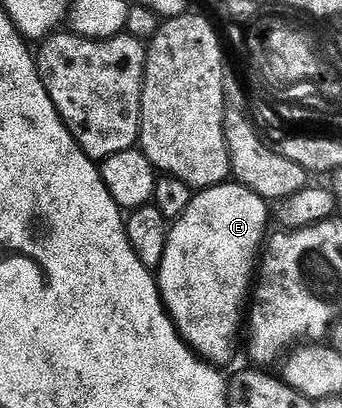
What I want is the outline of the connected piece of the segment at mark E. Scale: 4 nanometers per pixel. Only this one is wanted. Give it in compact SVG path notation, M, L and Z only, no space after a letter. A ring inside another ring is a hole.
M214 185L210 189L199 190L193 196L190 207L186 207L184 214L168 231L168 248L158 270L161 298L181 337L188 342L188 348L216 367L224 367L231 359L232 352L236 349L240 324L243 321L245 324L246 321L246 306L254 285L258 258L269 232L267 208L269 209L269 206L264 198L250 191L245 185Z

